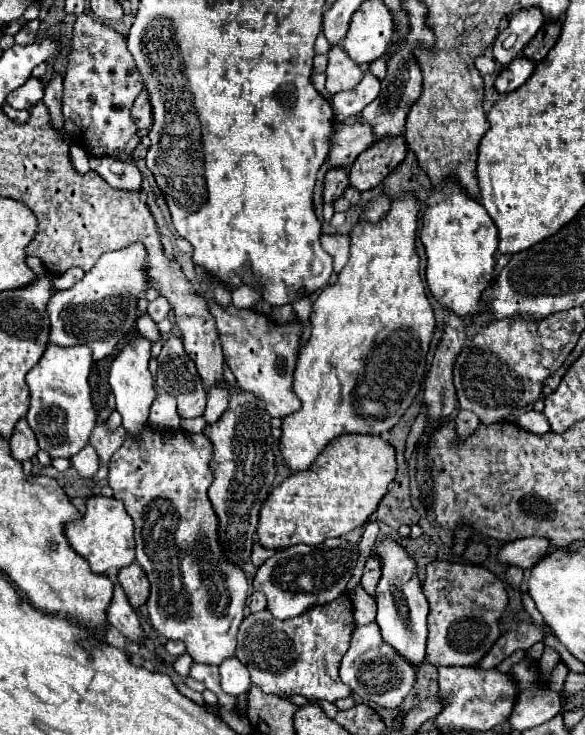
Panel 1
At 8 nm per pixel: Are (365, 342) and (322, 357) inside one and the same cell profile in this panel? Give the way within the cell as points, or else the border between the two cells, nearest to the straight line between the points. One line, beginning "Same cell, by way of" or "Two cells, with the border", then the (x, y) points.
Same cell, by way of (369, 334), (341, 336)

